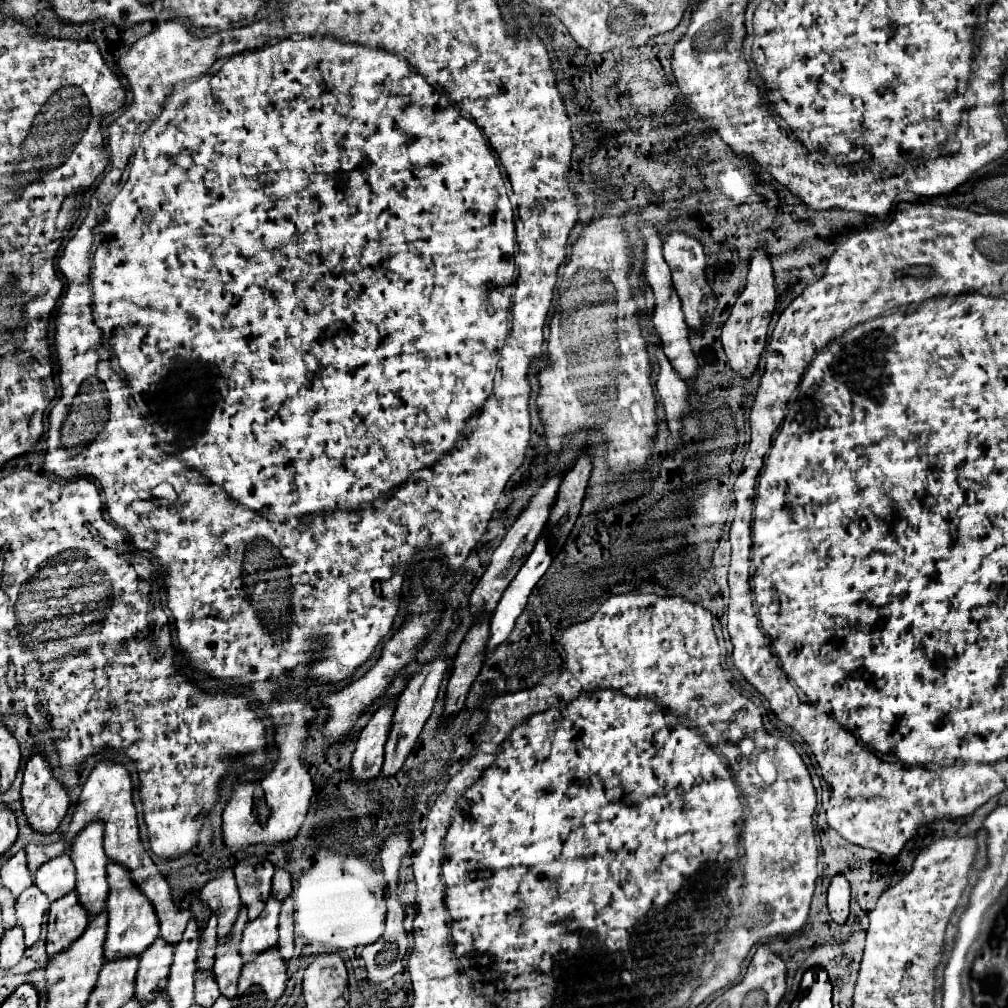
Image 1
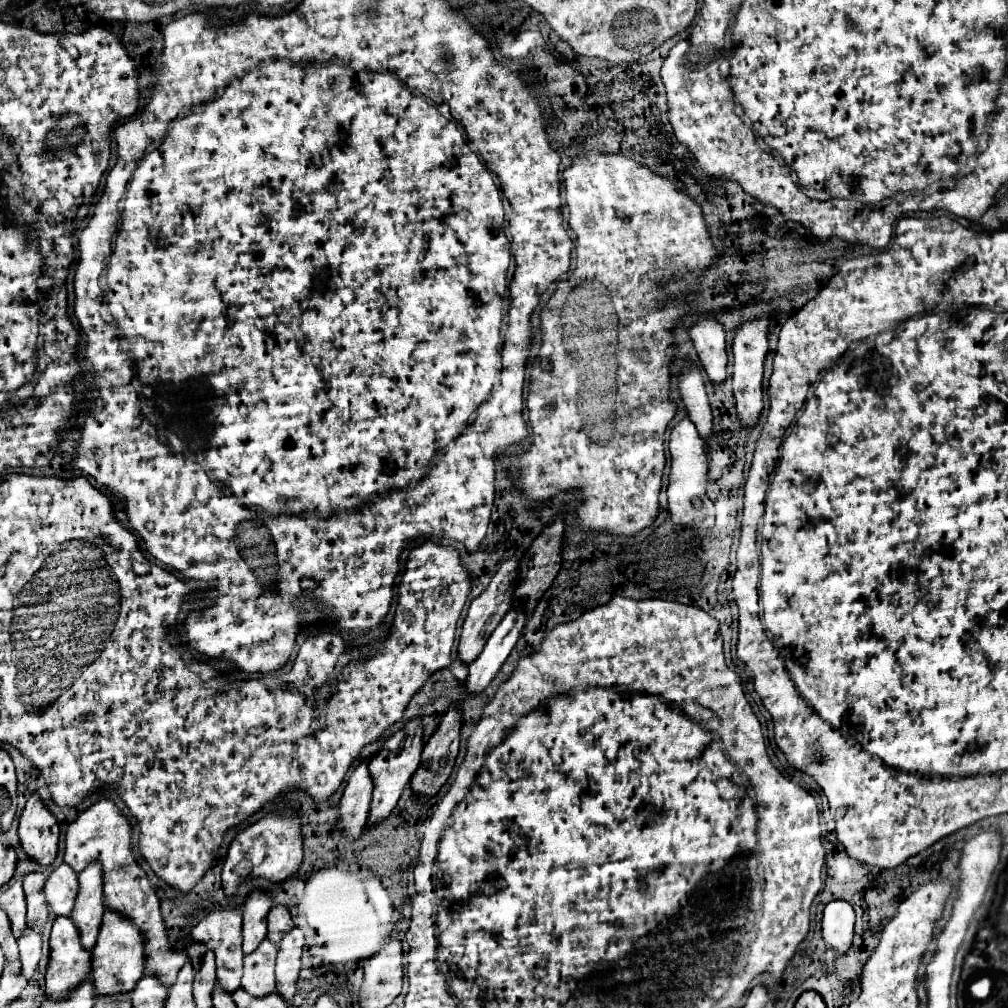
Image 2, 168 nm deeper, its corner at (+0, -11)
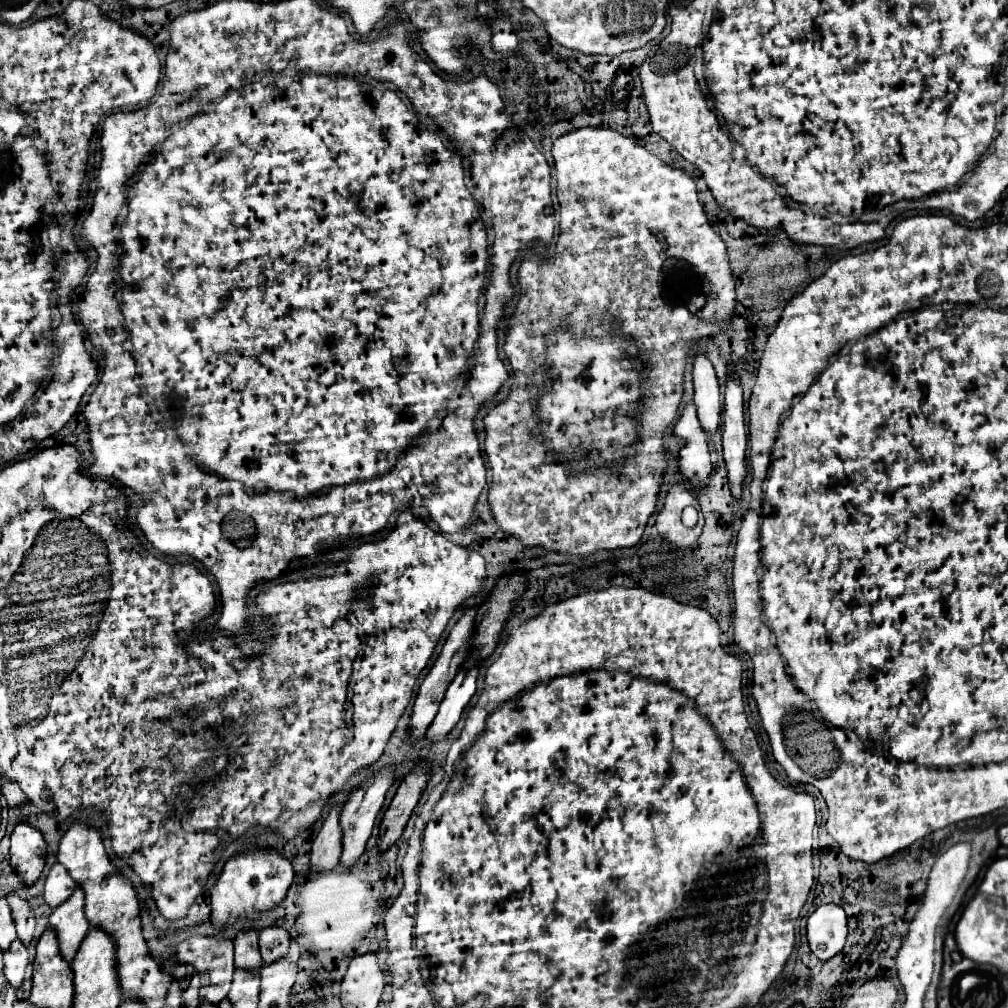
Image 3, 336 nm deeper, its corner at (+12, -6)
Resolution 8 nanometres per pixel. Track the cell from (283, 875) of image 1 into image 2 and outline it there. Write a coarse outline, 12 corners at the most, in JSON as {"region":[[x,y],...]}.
{"region":[[286,907],[268,913],[268,939],[280,939],[294,927]]}

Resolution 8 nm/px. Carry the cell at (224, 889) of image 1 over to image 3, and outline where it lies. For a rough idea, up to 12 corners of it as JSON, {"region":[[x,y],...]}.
{"region":[[192,936],[178,960],[200,974],[200,1000],[220,1004],[234,970],[232,940]]}

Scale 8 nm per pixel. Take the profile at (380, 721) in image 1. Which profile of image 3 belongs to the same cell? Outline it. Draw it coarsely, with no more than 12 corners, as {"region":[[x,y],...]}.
{"region":[[332,806],[312,842],[310,866],[318,872],[340,864],[342,806]]}

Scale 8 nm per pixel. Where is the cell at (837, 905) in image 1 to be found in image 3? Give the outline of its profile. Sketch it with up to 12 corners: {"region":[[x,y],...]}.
{"region":[[818,906],[806,924],[808,944],[830,960],[846,942],[842,906]]}

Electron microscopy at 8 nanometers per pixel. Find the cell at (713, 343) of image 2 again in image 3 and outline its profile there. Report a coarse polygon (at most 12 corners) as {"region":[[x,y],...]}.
{"region":[[694,354],[694,400],[706,432],[720,428],[718,378],[706,354]]}

